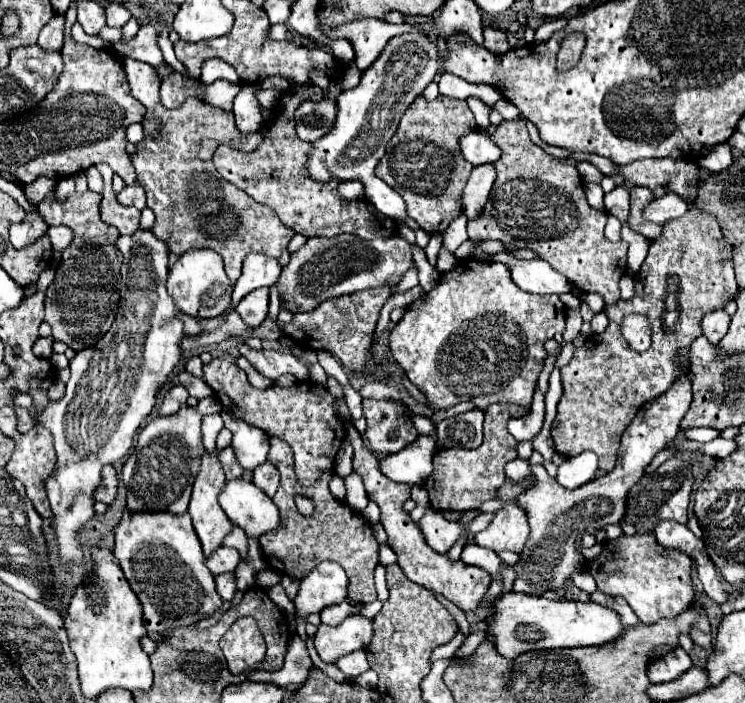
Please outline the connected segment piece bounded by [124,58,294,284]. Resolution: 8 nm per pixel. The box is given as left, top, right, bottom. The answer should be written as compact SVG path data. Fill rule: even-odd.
M124 58L124 70L128 76L128 84L132 90L132 96L140 100L146 106L146 114L142 120L146 138L138 144L138 154L132 156L132 162L136 158L136 174L138 182L144 186L148 196L148 208L156 214L154 222L154 234L170 244L170 252L174 256L180 256L182 252L194 250L194 248L208 248L218 252L224 258L224 268L232 284L236 284L242 262L250 252L268 254L274 258L280 258L282 250L288 246L288 242L294 236L294 230L290 230L274 212L274 208L254 202L246 192L238 190L234 184L222 180L218 170L212 164L212 154L220 144L228 144L232 148L240 148L244 152L252 152L254 146L262 144L262 134L242 134L234 122L232 112L224 112L220 108L208 106L198 98L188 98L182 106L170 110L164 108L160 102L160 86L158 86L158 72L154 66L148 66L144 62L138 62L134 58Z

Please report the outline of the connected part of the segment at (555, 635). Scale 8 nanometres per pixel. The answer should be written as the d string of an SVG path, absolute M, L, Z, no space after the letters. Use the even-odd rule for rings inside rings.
M518 592L502 594L494 612L488 618L492 640L498 652L506 658L516 658L520 652L534 648L576 648L576 646L602 646L620 638L624 632L622 620L614 610L598 606L596 602L574 602L574 600L548 600Z

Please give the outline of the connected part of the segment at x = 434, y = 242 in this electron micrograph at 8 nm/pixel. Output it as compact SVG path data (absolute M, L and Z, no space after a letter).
M433 234L431 236L432 237L430 238L427 247L424 250L426 252L428 261L436 268L436 260L443 243L443 238L441 234Z

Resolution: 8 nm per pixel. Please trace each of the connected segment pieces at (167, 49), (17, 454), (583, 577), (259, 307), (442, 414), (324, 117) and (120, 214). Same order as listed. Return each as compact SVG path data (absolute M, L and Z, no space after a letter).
M160 21L160 38L158 39L158 45L162 50L163 58L178 72L178 74L182 74L182 76L190 76L188 74L188 70L186 70L186 66L174 56L174 48L173 44L169 40L169 30L168 28Z
M34 426L32 430L28 430L26 434L18 434L14 436L14 442L16 442L16 448L12 452L12 458L10 462L6 464L6 470L10 476L18 478L24 488L26 488L26 496L32 500L36 512L42 516L42 518L50 518L52 512L50 512L50 504L48 504L48 498L46 498L46 492L44 492L44 480L48 478L48 474L54 470L56 466L56 454L54 454L54 446L52 446L52 436L46 428L42 426Z
M576 570L570 578L572 578L572 582L574 582L580 590L586 590L588 594L592 594L592 592L596 590L596 582L594 582L592 576L586 574L586 570Z
M258 288L246 294L236 306L236 312L242 316L242 320L248 326L252 328L260 326L268 314L268 288Z
M462 402L449 408L448 410L440 410L435 411L434 416L432 416L432 420L442 420L442 418L451 418L452 416L456 416L456 414L467 412L475 409L476 406L472 402Z
M322 100L322 102L302 102L296 110L296 132L298 138L304 142L314 142L324 136L336 116L336 104Z
M106 164L96 166L104 178L104 198L100 204L100 216L106 224L112 224L120 234L134 234L140 228L140 210L134 206L122 206L112 190L112 170Z

